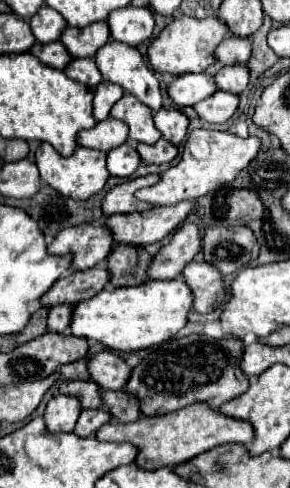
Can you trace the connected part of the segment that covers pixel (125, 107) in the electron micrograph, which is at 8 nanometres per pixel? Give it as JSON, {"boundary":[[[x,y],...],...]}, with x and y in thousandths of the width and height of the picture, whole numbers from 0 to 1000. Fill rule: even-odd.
{"boundary":[[[421,197],[379,225],[386,242],[441,254],[448,283],[497,295],[531,295],[552,287],[552,270],[524,250],[524,225],[476,209],[462,197]]]}

